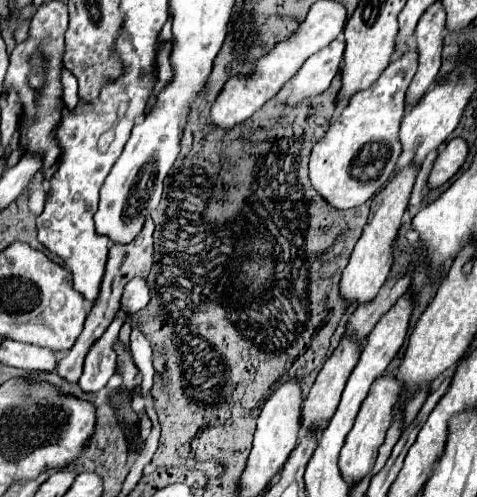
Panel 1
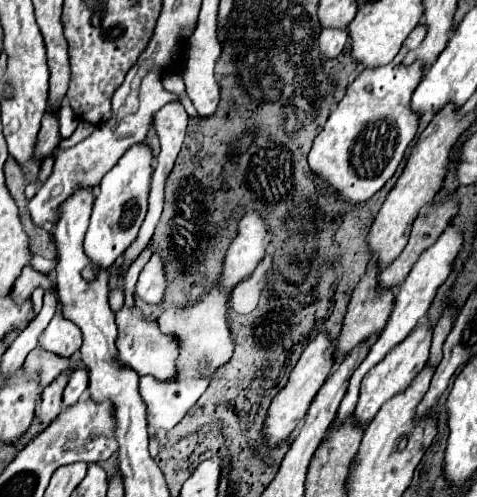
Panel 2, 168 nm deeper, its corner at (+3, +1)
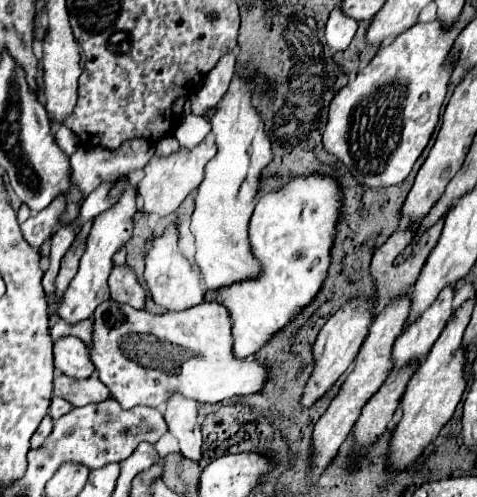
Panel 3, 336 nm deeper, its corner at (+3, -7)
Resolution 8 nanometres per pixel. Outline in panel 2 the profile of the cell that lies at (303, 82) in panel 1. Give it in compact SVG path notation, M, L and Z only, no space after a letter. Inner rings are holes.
M327 28L321 32L319 36L319 52L323 58L331 60L335 56L339 56L343 52L347 44L347 30L333 30L333 28Z

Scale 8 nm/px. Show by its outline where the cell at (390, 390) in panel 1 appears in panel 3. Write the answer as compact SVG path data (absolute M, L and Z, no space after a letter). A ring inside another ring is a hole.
M453 286L443 288L443 292L439 292L437 300L419 316L419 320L415 320L397 340L393 346L393 360L395 360L395 368L399 370L401 366L409 364L415 358L425 358L427 352L431 350L431 346L435 344L435 340L439 338L441 330L445 328L445 324L449 322L451 314L453 314Z

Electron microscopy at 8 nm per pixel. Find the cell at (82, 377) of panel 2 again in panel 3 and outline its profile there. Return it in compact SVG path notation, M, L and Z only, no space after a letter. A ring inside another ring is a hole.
M53 398L51 400L51 406L49 406L49 416L53 418L53 420L57 420L59 416L63 416L63 414L67 414L71 410L71 404L67 402L67 400L63 400L63 398Z

